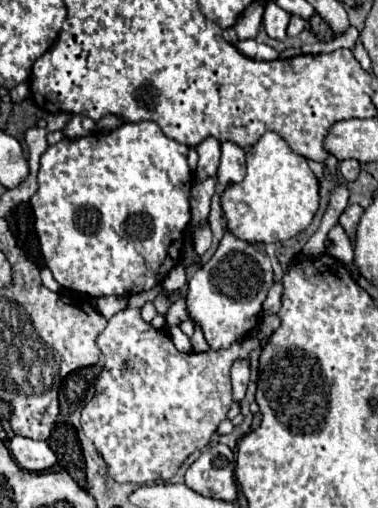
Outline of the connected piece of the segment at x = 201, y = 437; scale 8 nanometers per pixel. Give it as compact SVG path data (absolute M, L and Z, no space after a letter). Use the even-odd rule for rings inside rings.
M125 308L109 318L107 328L97 336L97 346L101 350L103 368L95 382L95 396L81 410L83 432L103 456L107 474L113 476L113 480L153 484L159 480L171 480L197 446L203 450L209 444L219 422L227 418L233 402L229 376L231 364L237 358L247 358L249 352L259 346L259 340L247 338L241 340L241 344L233 344L233 348L217 352L209 350L201 354L183 354L173 346L163 328L153 328L151 322L141 318L139 308Z

